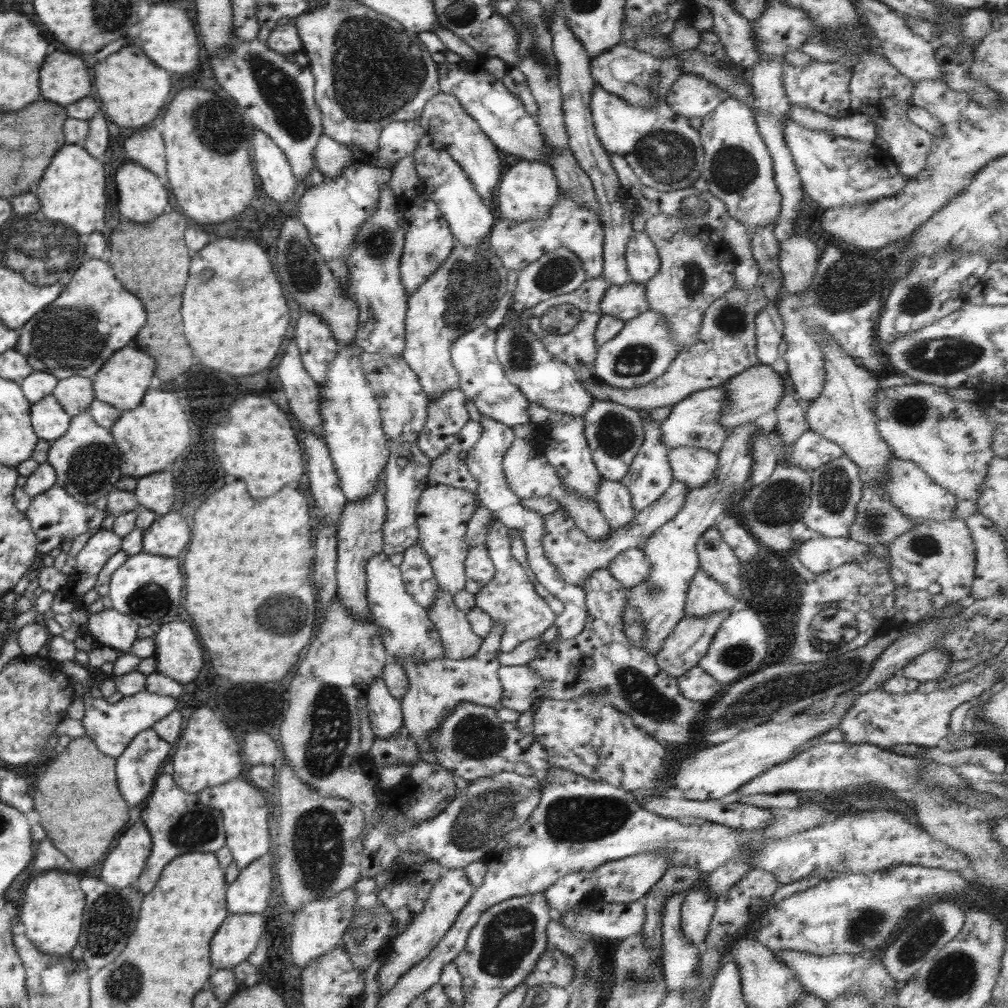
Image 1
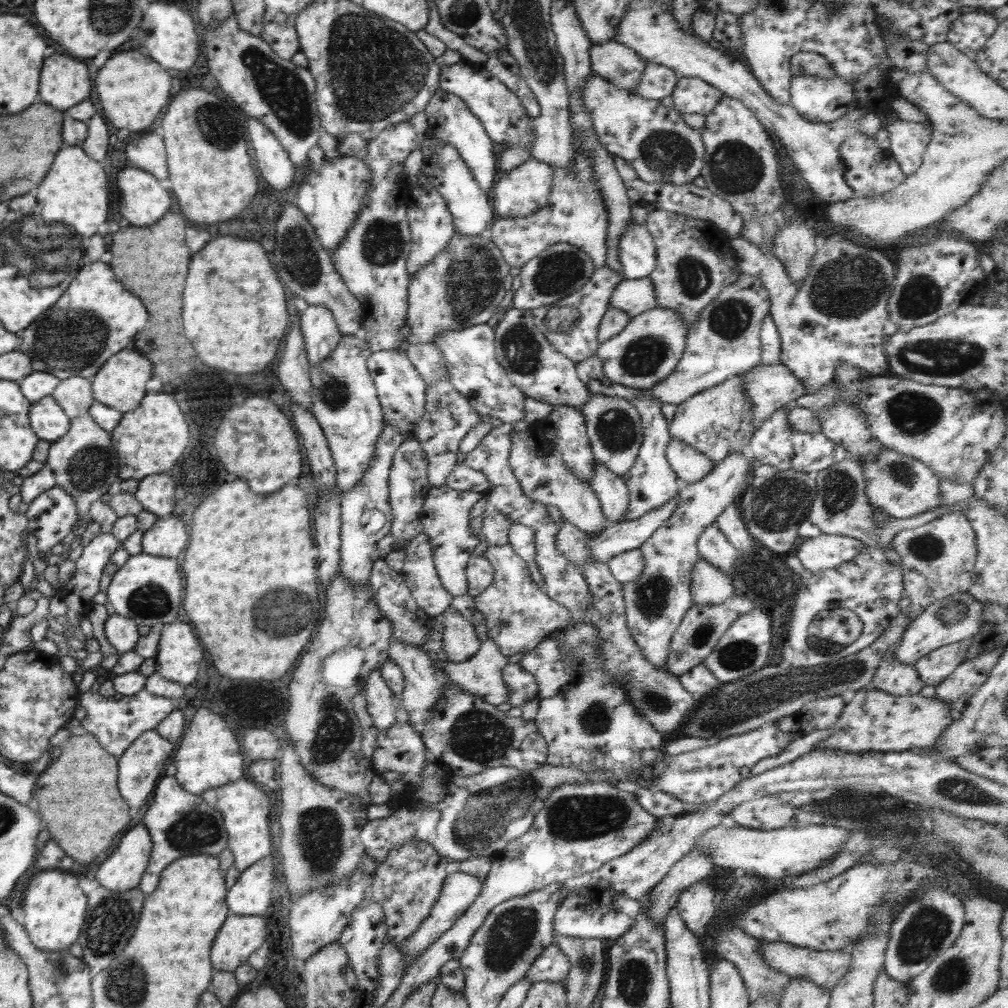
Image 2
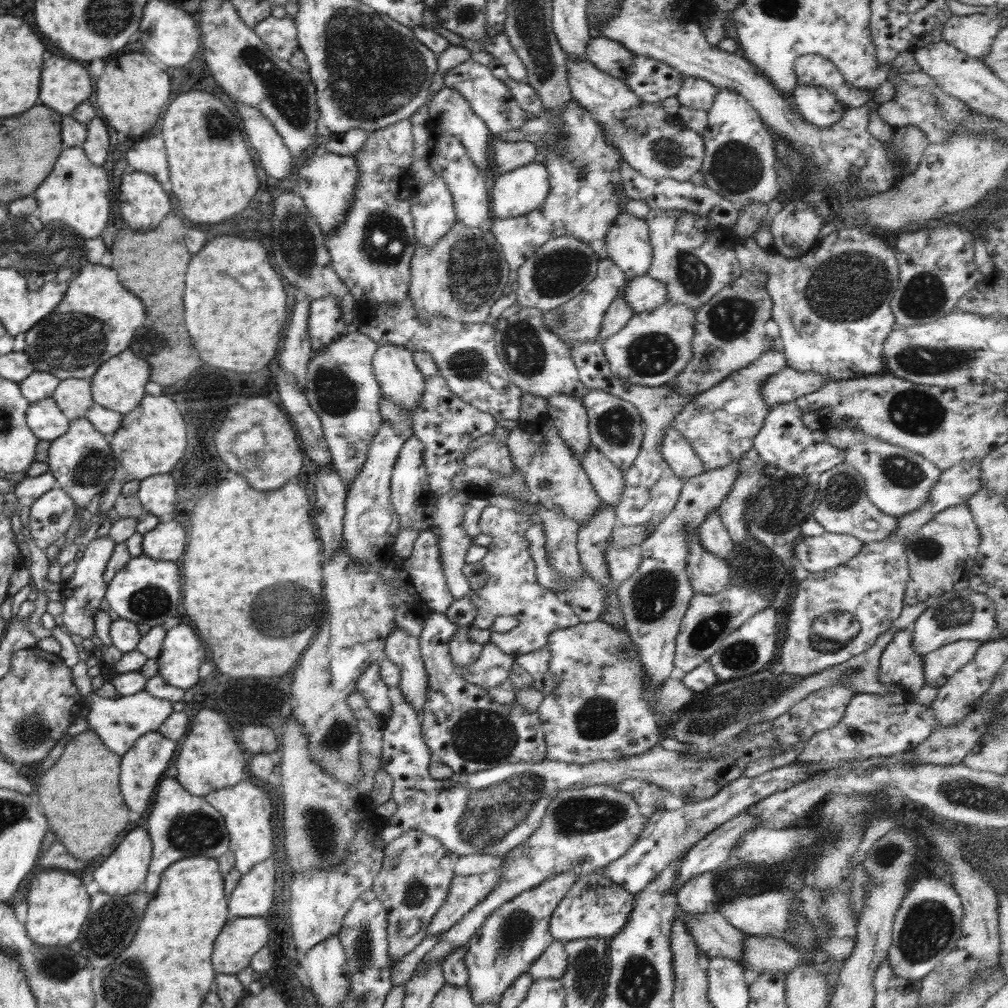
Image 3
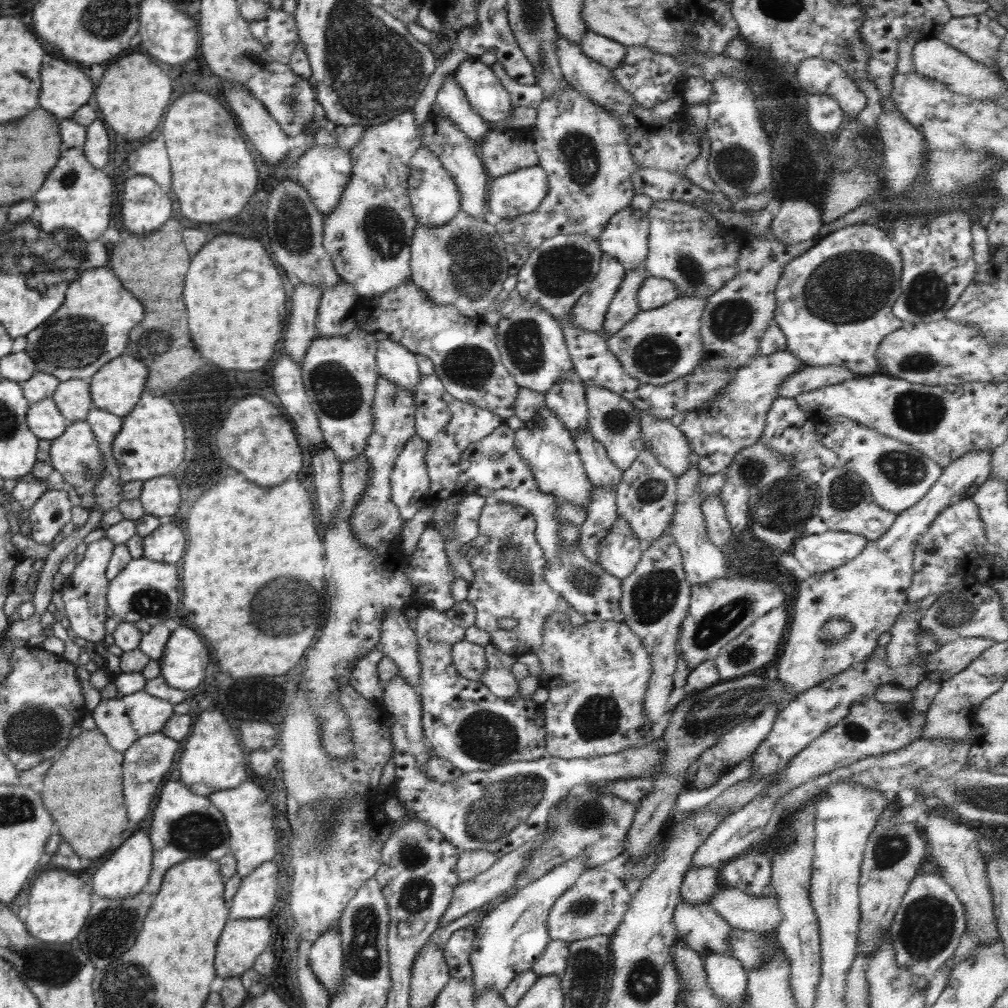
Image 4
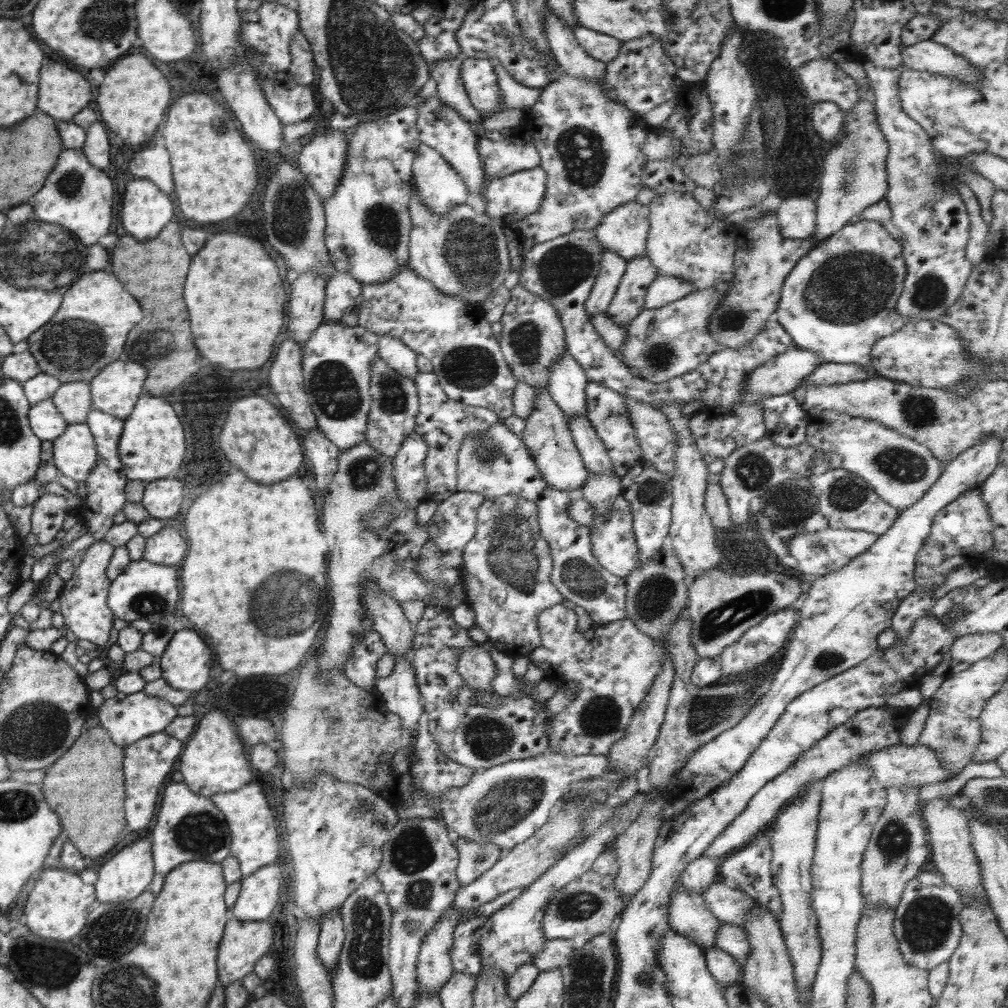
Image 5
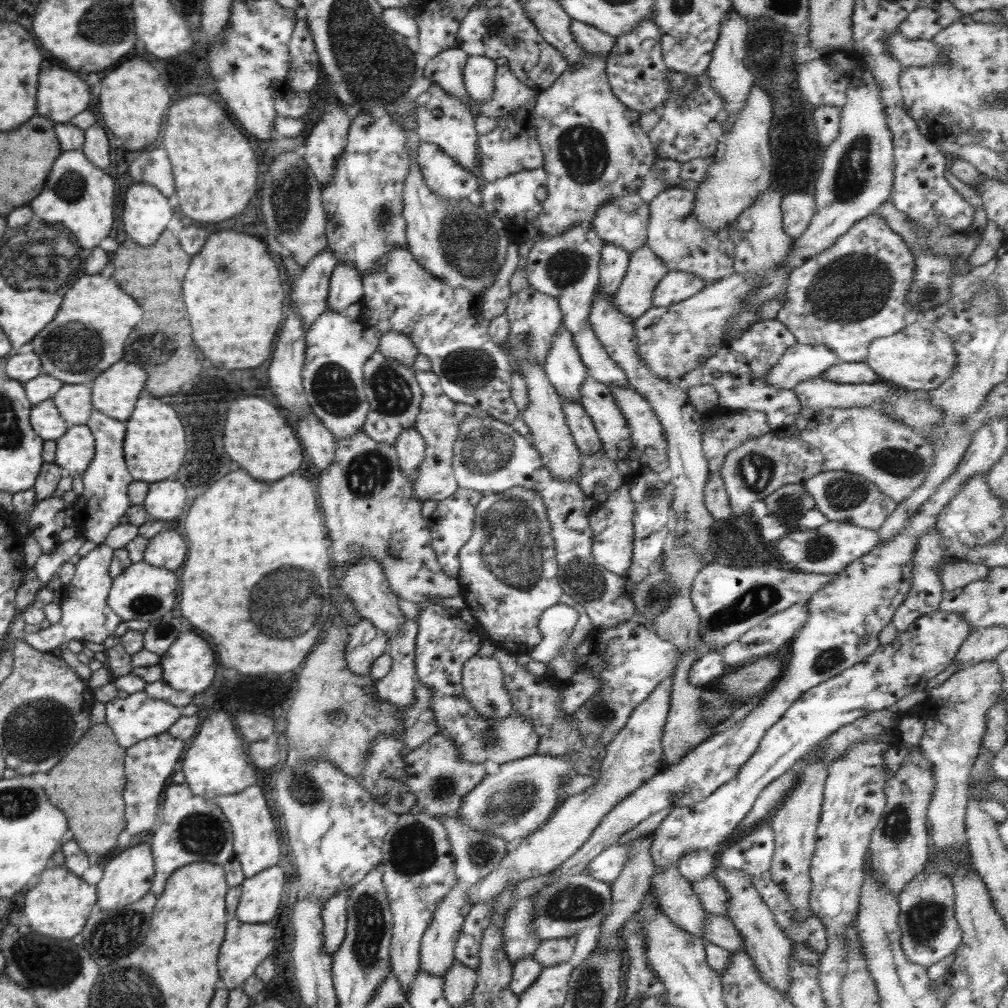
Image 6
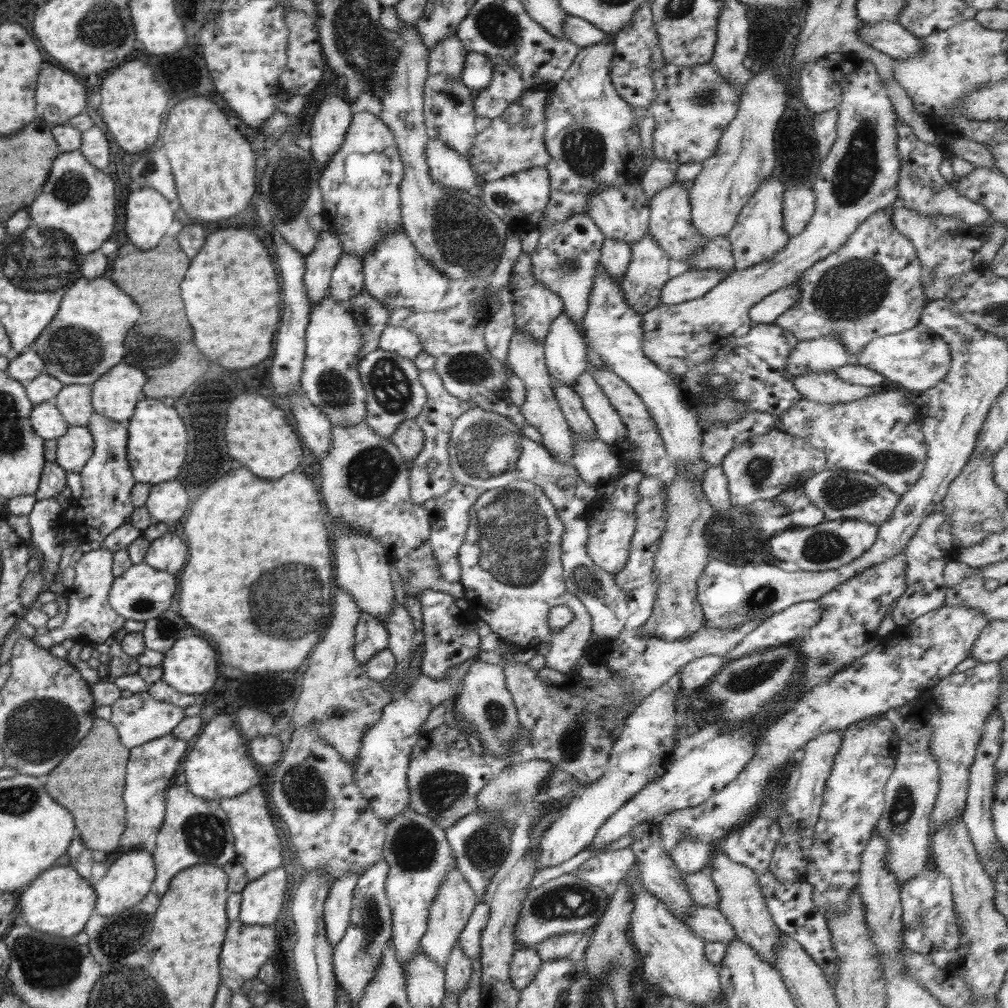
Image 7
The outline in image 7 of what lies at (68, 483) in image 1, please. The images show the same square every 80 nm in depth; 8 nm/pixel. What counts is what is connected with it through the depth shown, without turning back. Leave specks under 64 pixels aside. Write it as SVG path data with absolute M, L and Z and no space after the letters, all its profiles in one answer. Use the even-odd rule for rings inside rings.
M69 426L66 434L57 438L56 462L68 473L80 473L94 448L88 427Z

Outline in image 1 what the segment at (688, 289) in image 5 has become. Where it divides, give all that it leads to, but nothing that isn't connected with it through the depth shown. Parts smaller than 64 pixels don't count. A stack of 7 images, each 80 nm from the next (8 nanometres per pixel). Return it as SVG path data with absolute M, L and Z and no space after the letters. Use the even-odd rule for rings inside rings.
M631 282L624 286L610 285L602 295L599 309L602 315L630 320L650 308L645 283Z

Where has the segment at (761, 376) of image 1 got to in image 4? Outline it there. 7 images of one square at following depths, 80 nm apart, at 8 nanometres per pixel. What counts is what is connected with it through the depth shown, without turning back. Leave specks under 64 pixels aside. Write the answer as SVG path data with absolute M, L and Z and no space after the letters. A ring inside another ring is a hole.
M808 366L782 382L778 396L782 398L796 398L798 395L820 389L835 383L858 378L860 375L852 373L846 366Z

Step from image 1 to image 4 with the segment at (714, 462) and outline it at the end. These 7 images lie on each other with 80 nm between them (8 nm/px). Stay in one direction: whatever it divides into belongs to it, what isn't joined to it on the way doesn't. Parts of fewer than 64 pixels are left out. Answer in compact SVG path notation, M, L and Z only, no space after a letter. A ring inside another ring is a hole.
M639 412L639 415L644 449L648 449L675 477L693 466L689 459L692 450L688 439L678 427L650 413Z

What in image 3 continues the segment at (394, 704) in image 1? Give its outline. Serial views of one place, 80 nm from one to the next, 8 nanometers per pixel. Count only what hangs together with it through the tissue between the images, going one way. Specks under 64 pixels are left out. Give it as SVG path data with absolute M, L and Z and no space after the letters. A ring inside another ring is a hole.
M378 660L371 662L362 676L358 678L355 690L367 700L370 710L374 714L382 716L386 721L392 710L390 699L388 699L388 687L380 678L379 667L380 662Z

